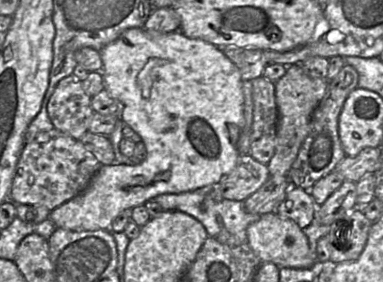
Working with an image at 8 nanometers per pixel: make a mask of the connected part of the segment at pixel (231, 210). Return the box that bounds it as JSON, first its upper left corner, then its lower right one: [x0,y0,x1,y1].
[156,188,259,243]

